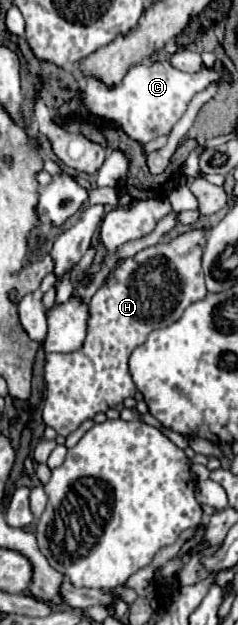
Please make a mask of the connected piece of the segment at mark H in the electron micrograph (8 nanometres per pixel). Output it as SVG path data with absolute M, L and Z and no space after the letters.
M194 228L168 242L158 242L156 246L150 246L118 264L118 268L106 278L104 286L100 286L100 290L90 300L88 336L84 340L84 346L72 354L46 354L46 364L44 364L46 396L42 402L42 420L46 426L52 426L60 436L68 436L84 420L94 418L94 414L106 412L108 408L114 408L122 404L126 398L132 398L136 394L136 386L128 370L128 358L132 350L144 344L150 332L168 328L170 324L178 322L182 312L190 304L204 300L208 294L204 286L204 272L200 266L204 244L206 244L204 228Z

